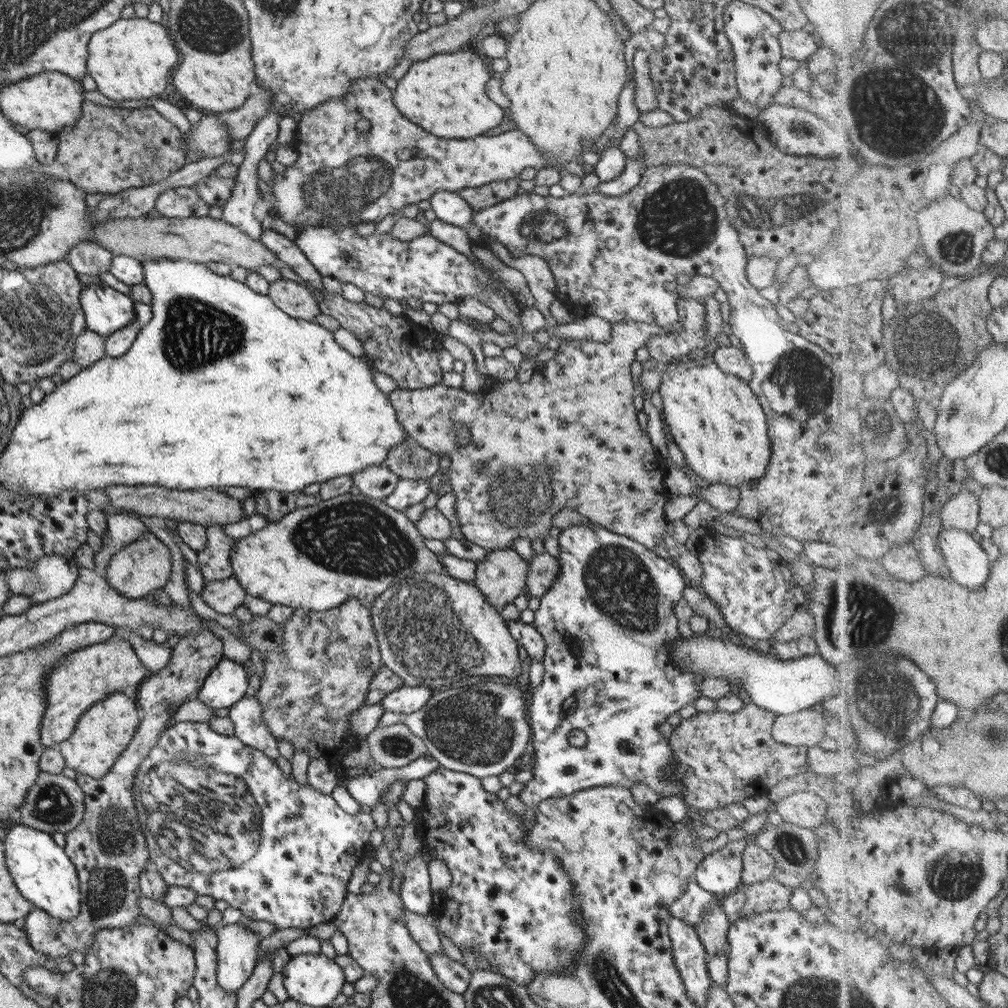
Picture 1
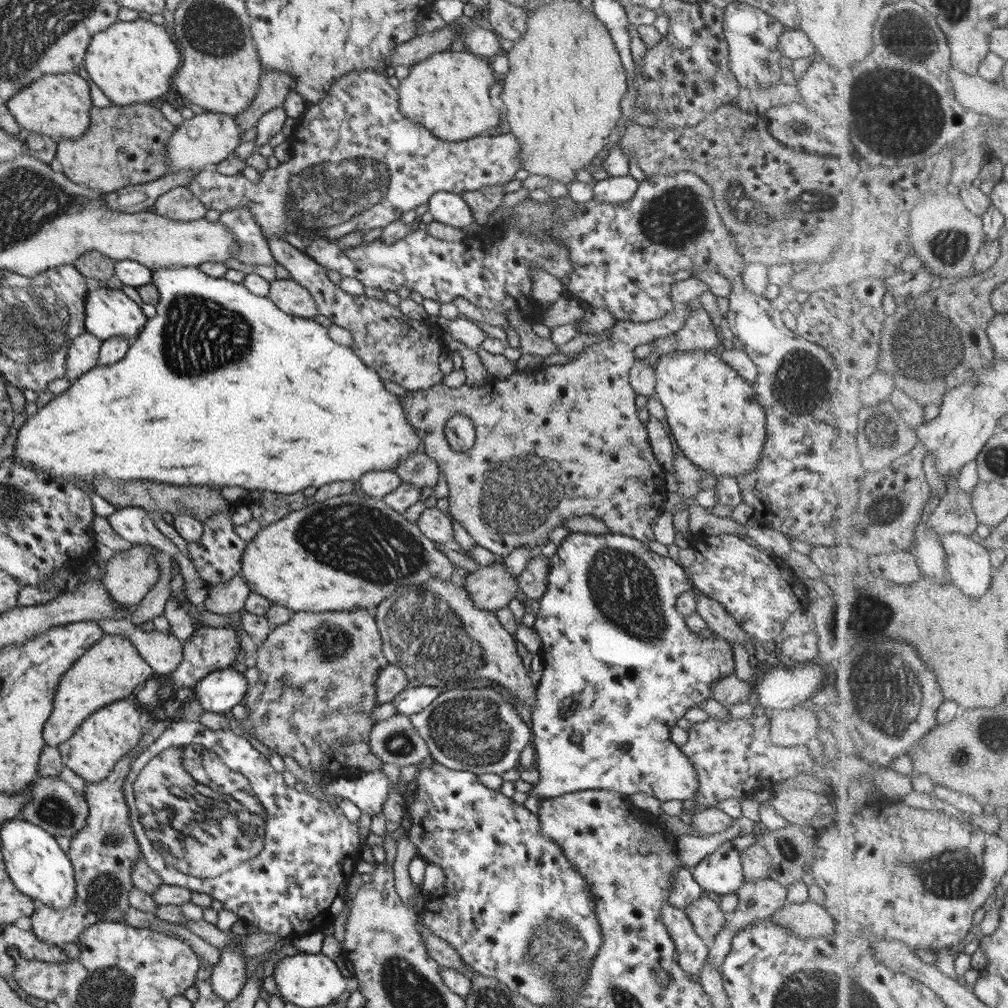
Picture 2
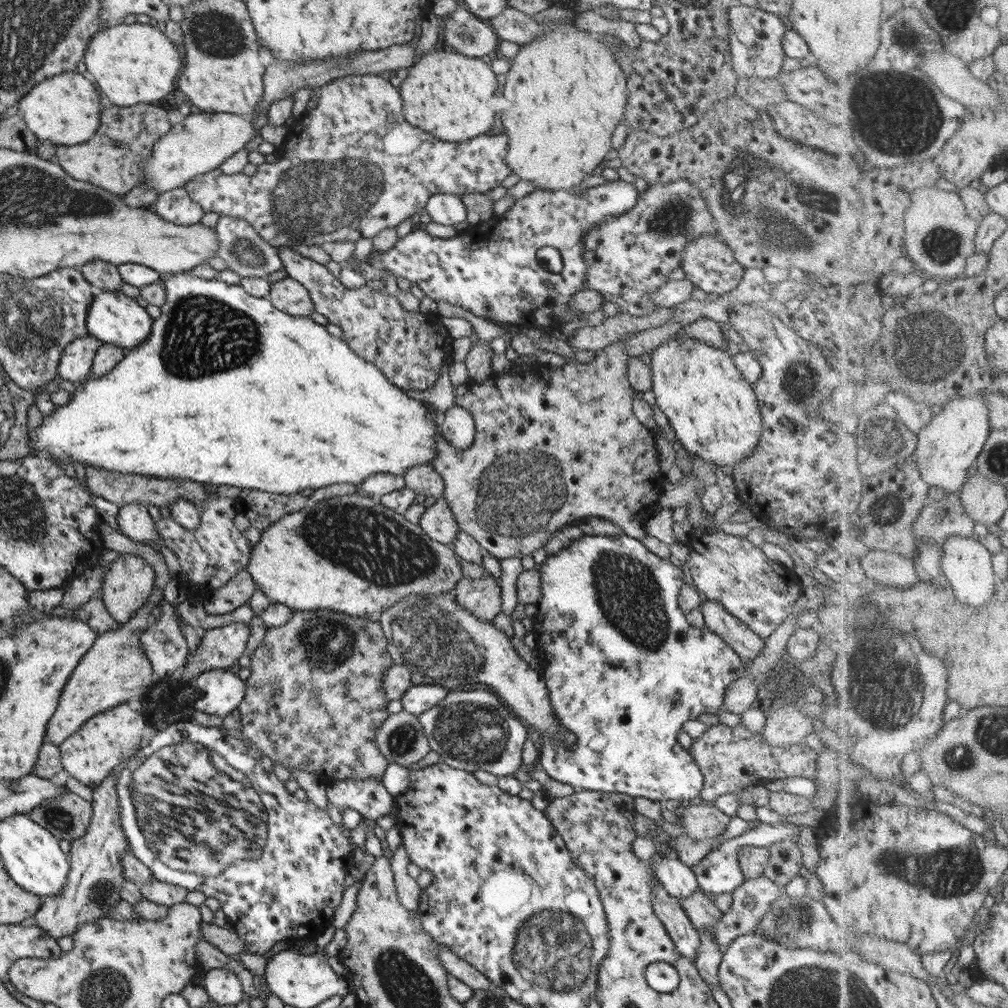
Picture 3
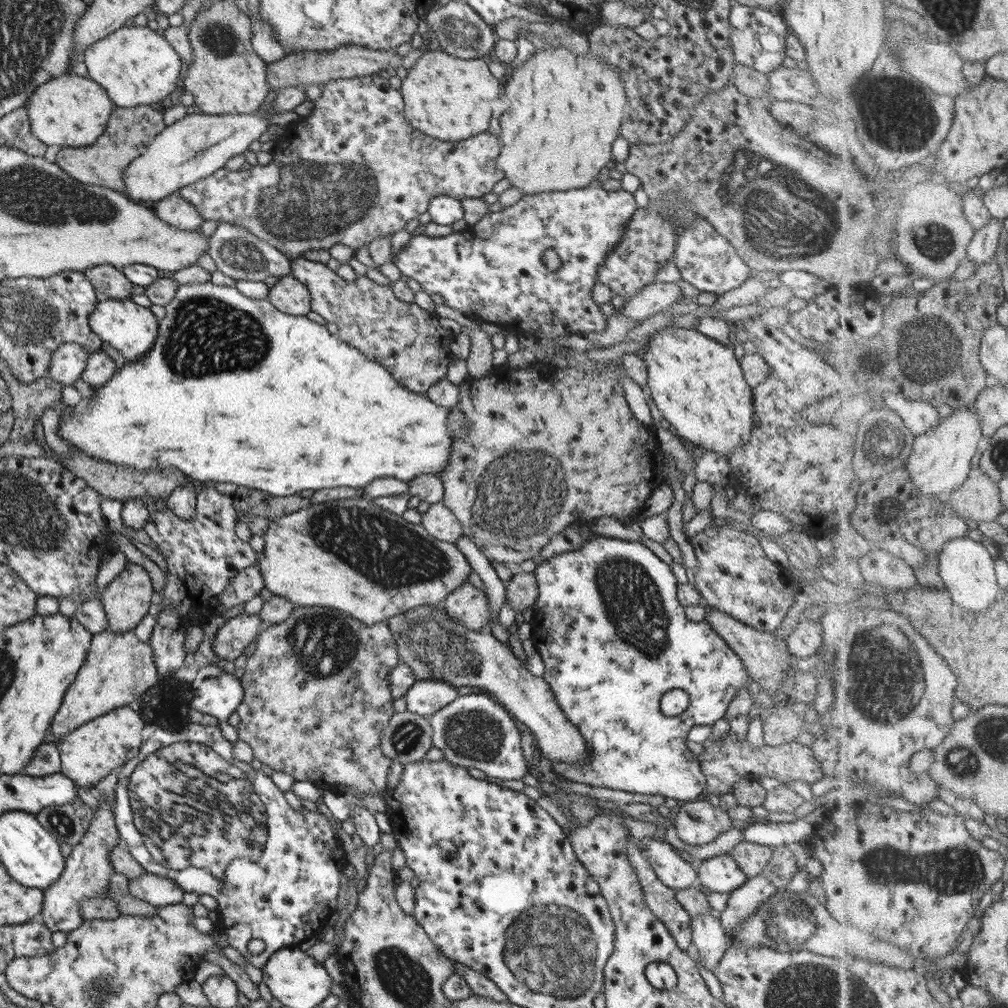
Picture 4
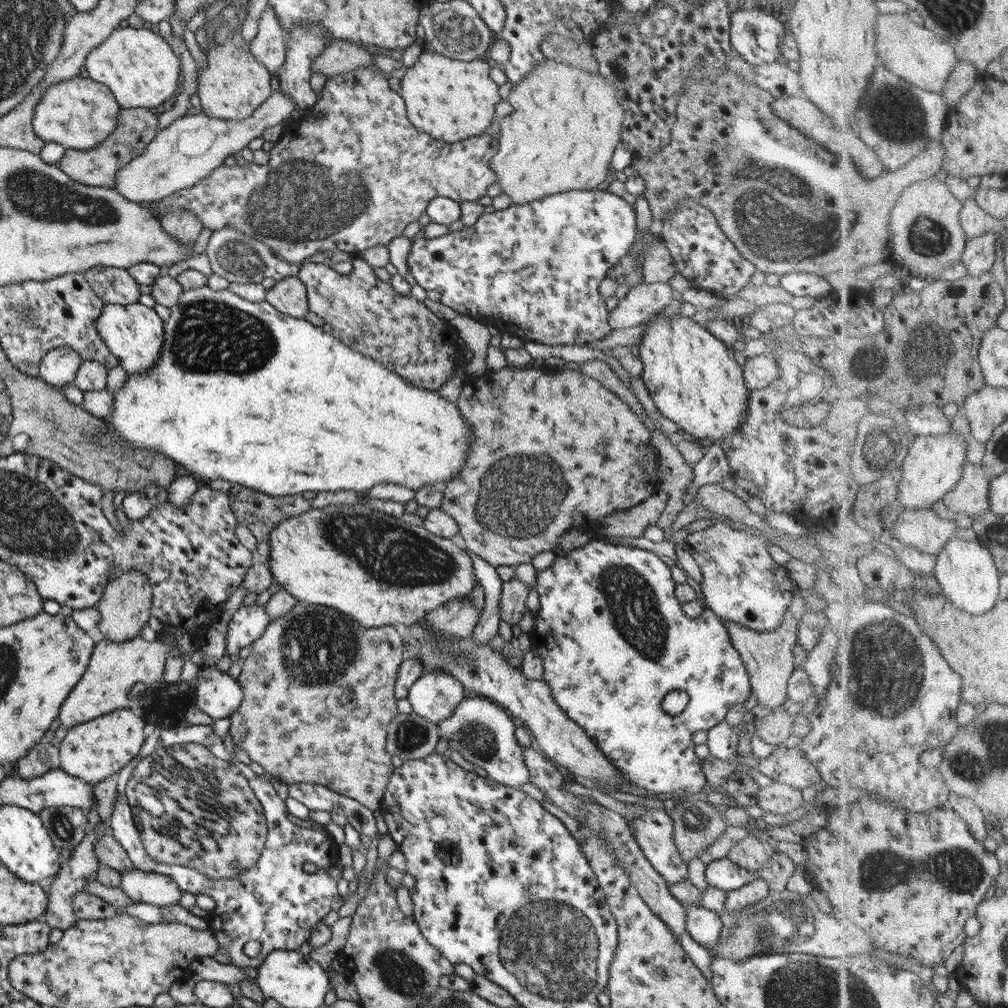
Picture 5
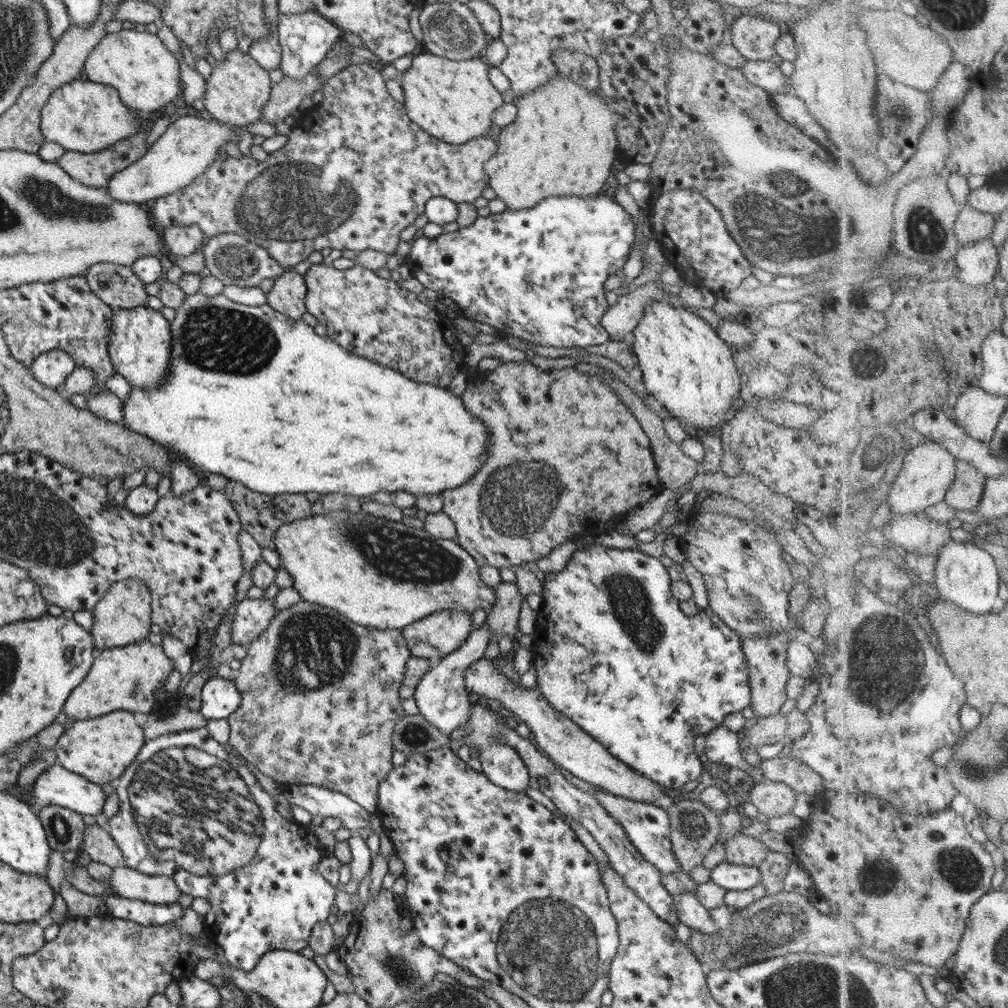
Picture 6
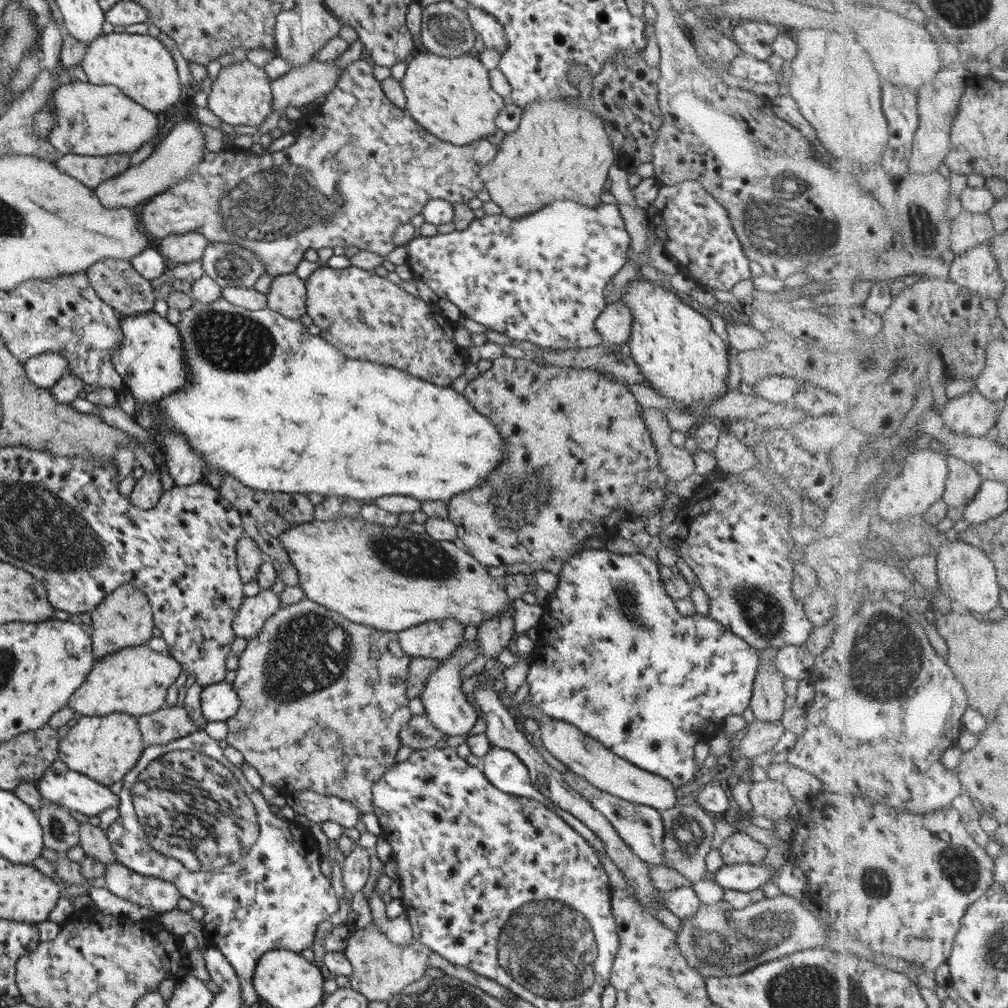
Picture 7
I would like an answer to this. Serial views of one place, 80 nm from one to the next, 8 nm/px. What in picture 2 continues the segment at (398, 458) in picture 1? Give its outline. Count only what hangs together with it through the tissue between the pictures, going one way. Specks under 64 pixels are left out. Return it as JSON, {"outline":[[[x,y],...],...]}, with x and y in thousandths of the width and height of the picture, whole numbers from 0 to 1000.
{"outline":[[[412,447],[409,451],[398,455],[389,467],[396,471],[398,478],[415,482],[430,484],[434,478],[434,459],[424,449]]]}

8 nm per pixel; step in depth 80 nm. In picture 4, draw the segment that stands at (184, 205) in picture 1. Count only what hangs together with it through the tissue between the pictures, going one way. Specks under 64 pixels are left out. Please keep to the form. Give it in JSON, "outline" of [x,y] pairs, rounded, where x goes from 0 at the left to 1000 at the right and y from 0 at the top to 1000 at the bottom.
{"outline":[[[172,190],[156,199],[152,207],[158,218],[181,229],[195,229],[200,214],[178,192]]]}

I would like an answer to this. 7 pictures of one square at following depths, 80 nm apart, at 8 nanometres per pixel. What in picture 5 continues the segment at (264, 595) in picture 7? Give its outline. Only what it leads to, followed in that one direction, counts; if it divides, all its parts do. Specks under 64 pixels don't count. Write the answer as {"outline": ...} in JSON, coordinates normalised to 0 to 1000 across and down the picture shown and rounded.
{"outline":[[[241,601],[231,608],[224,619],[222,635],[223,649],[235,649],[239,643],[247,641],[259,631],[261,624],[267,619],[261,601]]]}

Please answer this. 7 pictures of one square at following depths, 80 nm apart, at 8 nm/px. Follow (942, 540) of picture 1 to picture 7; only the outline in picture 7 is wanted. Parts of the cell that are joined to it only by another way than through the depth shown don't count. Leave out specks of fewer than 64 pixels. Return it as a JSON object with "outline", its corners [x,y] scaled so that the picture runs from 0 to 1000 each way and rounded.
{"outline":[[[936,537],[929,547],[931,553],[932,575],[934,588],[957,600],[960,608],[975,610],[987,605],[993,597],[994,578],[990,575],[990,565],[979,548],[957,540],[957,538]]]}

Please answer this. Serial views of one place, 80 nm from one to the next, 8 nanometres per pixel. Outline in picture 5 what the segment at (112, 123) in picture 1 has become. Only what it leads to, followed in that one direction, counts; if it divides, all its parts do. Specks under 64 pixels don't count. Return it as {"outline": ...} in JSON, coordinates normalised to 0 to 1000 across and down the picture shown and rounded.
{"outline":[[[146,107],[120,108],[116,113],[116,123],[98,143],[82,150],[64,149],[56,163],[66,175],[77,183],[90,186],[112,188],[114,174],[131,157],[138,155],[146,142],[157,131],[154,113]]]}

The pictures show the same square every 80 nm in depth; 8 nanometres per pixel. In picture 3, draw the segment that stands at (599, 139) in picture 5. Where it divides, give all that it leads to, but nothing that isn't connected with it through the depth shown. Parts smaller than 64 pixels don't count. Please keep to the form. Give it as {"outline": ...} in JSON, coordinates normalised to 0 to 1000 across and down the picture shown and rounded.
{"outline":[[[570,16],[567,18],[555,18],[555,20],[539,19],[536,26],[544,31],[524,43],[516,44],[515,52],[505,60],[504,71],[496,79],[499,84],[497,89],[499,96],[505,100],[505,105],[503,109],[498,110],[496,119],[499,133],[504,137],[504,148],[500,155],[500,162],[508,169],[508,173],[512,173],[517,179],[529,181],[531,184],[530,188],[563,189],[567,188],[570,184],[576,184],[576,180],[582,173],[592,172],[595,167],[594,161],[608,154],[605,137],[613,122],[618,119],[619,107],[623,102],[623,90],[619,72],[610,62],[606,50],[602,48],[598,41],[593,39],[591,33],[575,29],[570,25]]]}

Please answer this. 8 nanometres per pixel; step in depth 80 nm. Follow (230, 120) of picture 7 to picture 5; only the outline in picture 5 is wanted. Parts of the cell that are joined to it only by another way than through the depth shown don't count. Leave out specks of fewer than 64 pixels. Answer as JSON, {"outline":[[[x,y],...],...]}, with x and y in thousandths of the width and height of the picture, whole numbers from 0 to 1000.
{"outline":[[[213,20],[203,23],[206,48],[203,67],[195,71],[195,96],[202,114],[217,119],[241,119],[269,94],[269,74],[247,53],[246,44],[239,38],[239,20],[223,22],[212,29]]]}

